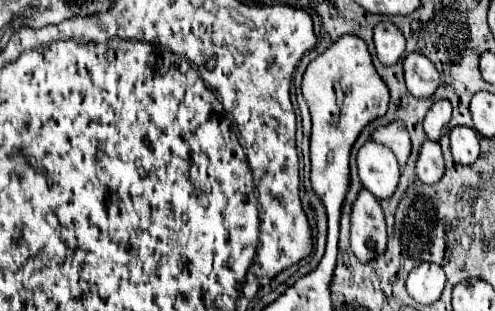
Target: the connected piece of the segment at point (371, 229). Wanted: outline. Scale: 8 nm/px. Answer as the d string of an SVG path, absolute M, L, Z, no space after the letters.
M362 189L350 213L350 247L360 261L372 261L386 249L386 223L378 199Z

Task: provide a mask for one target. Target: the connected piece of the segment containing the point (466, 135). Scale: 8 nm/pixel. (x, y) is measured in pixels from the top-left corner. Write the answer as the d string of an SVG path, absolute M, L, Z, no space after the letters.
M454 127L450 131L450 149L458 165L470 165L478 159L478 135L470 127Z

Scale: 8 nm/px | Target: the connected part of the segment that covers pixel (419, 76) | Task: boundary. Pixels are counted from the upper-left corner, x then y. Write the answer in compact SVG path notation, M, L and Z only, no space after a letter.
M408 53L402 65L406 87L414 97L430 97L438 89L438 71L422 53Z

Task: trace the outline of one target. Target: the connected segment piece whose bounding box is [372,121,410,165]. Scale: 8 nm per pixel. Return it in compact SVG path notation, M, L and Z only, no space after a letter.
M392 121L384 127L378 127L372 133L372 141L386 145L396 155L400 165L406 163L406 159L410 155L410 137L408 137L408 131L402 121Z

